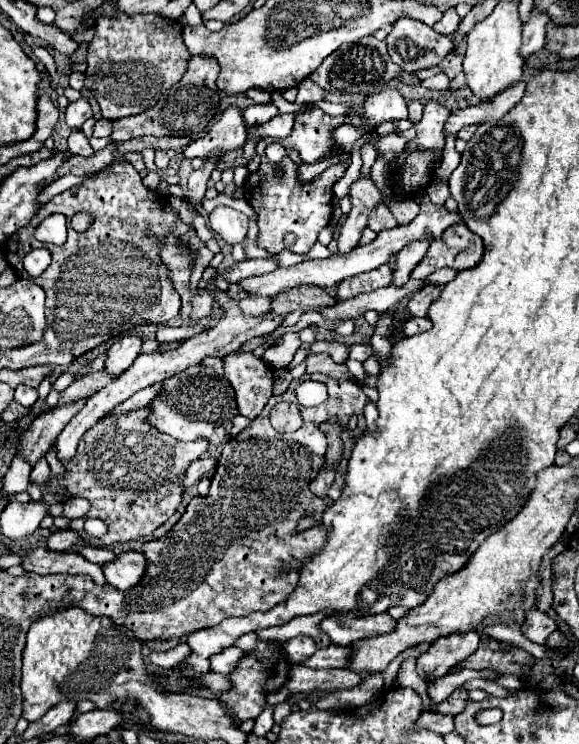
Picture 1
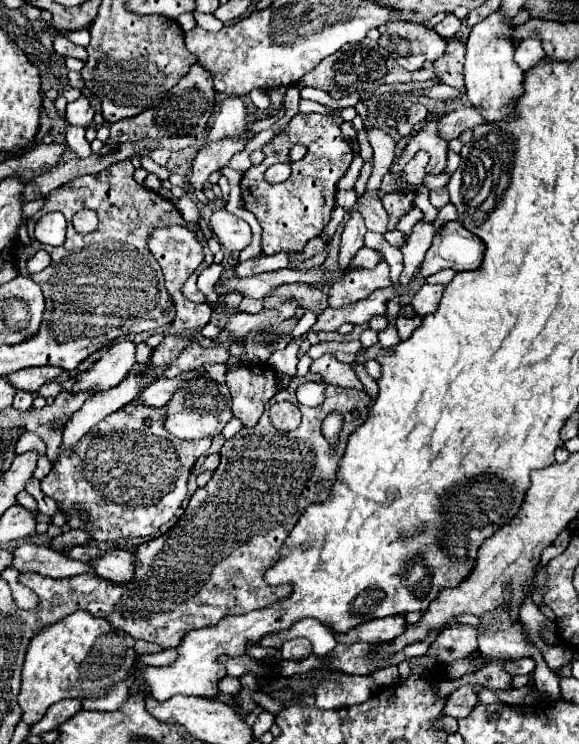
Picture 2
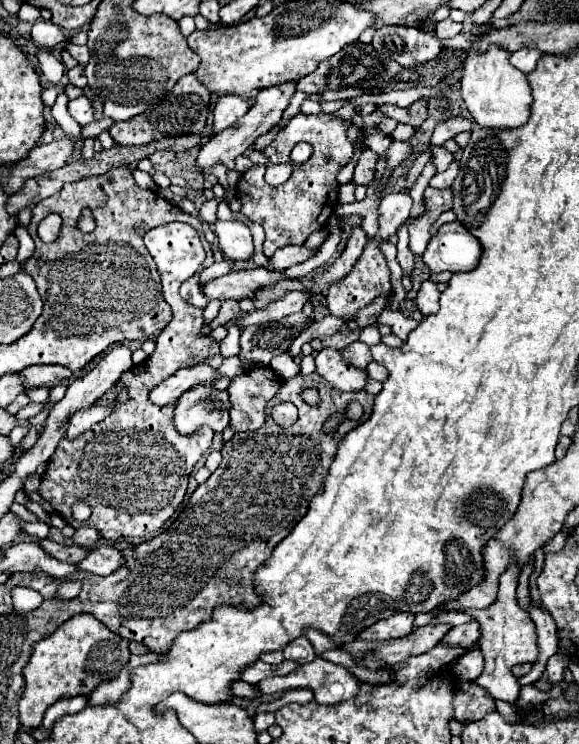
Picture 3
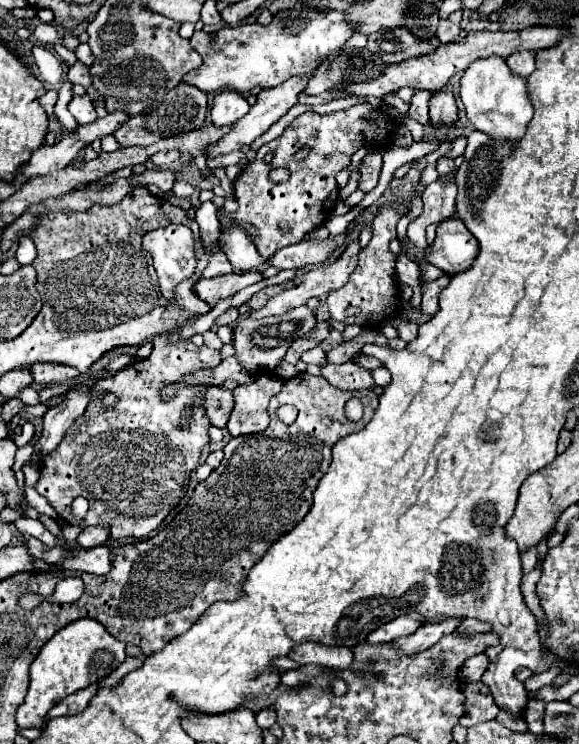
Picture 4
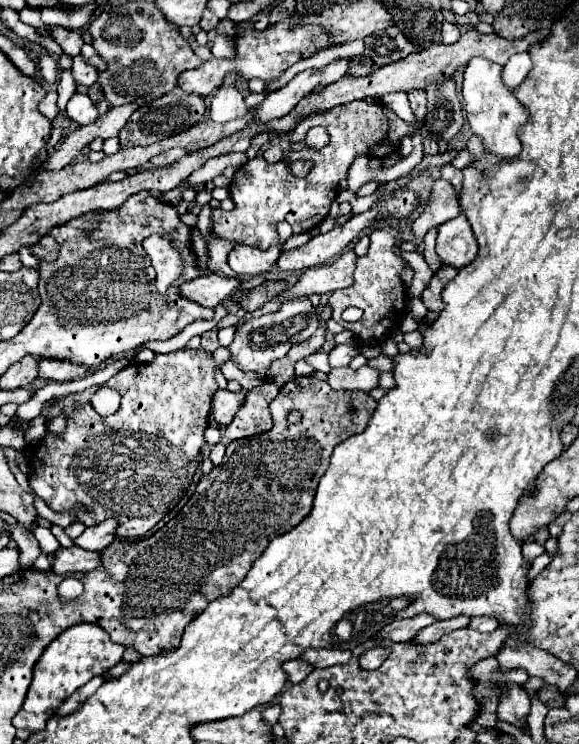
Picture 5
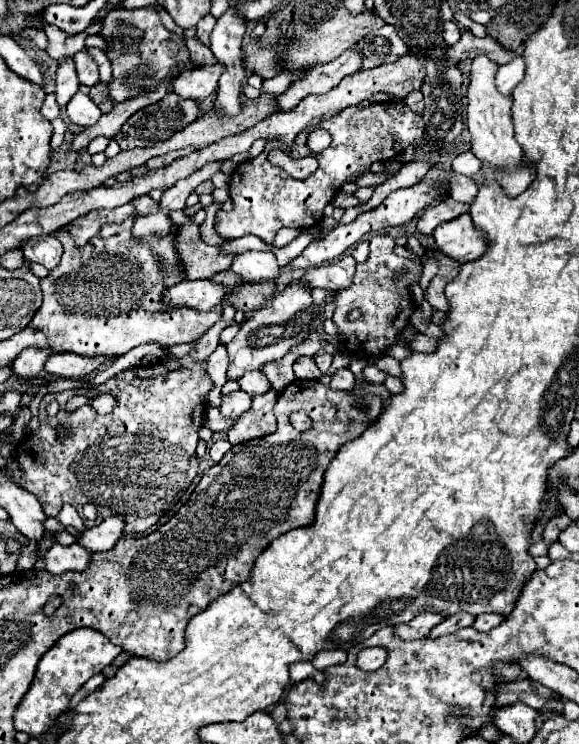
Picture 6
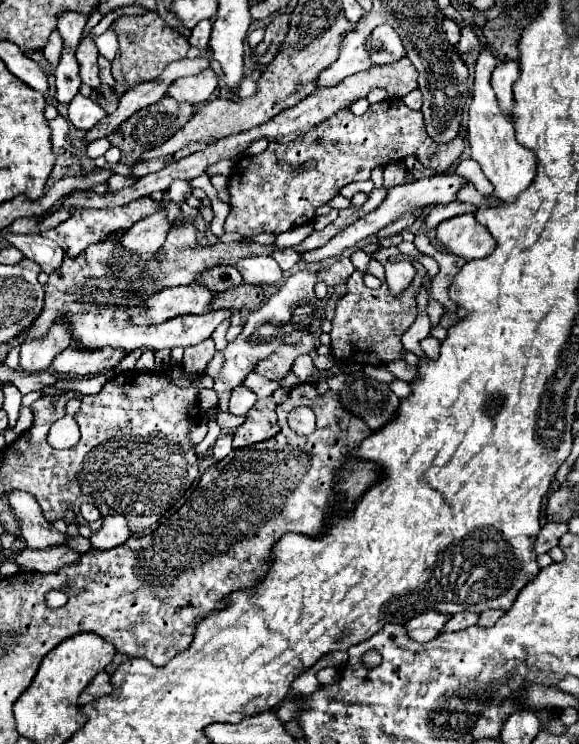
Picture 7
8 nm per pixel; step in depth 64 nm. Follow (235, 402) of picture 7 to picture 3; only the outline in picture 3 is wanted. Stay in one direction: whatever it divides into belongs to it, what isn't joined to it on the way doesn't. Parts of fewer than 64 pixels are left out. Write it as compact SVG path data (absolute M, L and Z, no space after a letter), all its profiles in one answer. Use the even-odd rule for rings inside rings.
M196 386L178 398L174 412L174 424L184 436L200 426L210 426L214 432L222 432L230 422L228 392L220 392L214 386Z

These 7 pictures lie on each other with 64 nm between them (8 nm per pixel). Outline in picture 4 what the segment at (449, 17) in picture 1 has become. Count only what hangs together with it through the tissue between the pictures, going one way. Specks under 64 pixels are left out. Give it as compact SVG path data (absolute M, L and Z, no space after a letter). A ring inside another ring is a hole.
M440 20L438 32L436 32L436 36L438 36L440 42L444 42L444 44L454 42L458 38L458 34L460 34L460 26L458 24L452 24L450 20Z

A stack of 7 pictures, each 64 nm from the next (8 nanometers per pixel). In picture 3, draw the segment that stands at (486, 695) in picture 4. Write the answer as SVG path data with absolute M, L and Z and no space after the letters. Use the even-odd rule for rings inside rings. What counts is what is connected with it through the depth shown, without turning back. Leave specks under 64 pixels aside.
M464 682L454 696L454 712L460 724L482 720L488 712L494 712L492 696L474 682Z

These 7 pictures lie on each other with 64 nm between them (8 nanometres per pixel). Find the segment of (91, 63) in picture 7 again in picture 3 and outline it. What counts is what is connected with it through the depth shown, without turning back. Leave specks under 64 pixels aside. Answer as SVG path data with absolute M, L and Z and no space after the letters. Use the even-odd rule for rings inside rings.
M82 66L70 68L70 70L66 72L66 76L68 76L70 84L74 84L74 86L78 86L78 88L84 88L84 86L86 86L86 76L84 76L84 68L82 68Z

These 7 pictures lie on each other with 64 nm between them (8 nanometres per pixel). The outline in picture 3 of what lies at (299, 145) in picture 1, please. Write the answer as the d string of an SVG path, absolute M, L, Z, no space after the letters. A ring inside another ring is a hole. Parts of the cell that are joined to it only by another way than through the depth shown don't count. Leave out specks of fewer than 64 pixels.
M296 114L262 152L264 156L268 156L270 162L288 164L292 148L298 142L308 142L314 148L308 162L292 164L292 178L282 186L266 186L264 168L250 168L240 176L240 182L236 188L238 200L242 204L240 212L264 228L266 258L270 258L282 246L304 244L312 232L328 224L338 204L336 174L342 166L350 162L354 154L354 144L346 136L346 130L350 126L352 126L350 120L342 120L332 114Z

